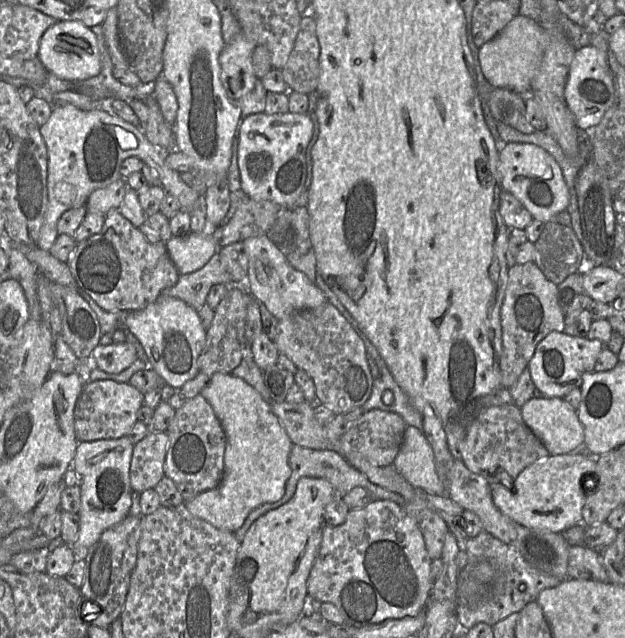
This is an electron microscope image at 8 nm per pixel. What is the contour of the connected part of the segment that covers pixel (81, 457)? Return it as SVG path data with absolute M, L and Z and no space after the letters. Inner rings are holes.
M123 436L117 439L101 439L79 442L70 469L81 479L81 506L78 512L80 525L76 542L71 545L78 558L96 543L101 534L121 522L132 504L130 486L130 463L134 444Z

